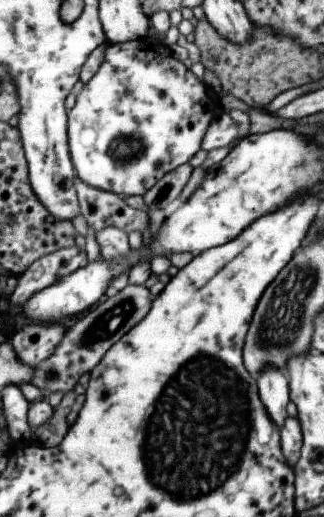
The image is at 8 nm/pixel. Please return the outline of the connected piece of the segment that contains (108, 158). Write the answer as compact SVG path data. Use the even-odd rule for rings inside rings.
M150 35L128 40L122 43L112 44L106 42L104 59L100 64L94 77L84 84L82 92L75 97L75 104L70 110L67 110L67 136L70 157L77 175L77 179L92 187L114 192L119 196L143 196L164 174L170 173L180 164L185 164L198 153L201 149L201 143L204 134L210 125L210 122L219 115L219 105L216 96L211 93L208 87L200 80L190 69L186 68L184 62L176 60L169 51L169 48L163 44L160 37Z

